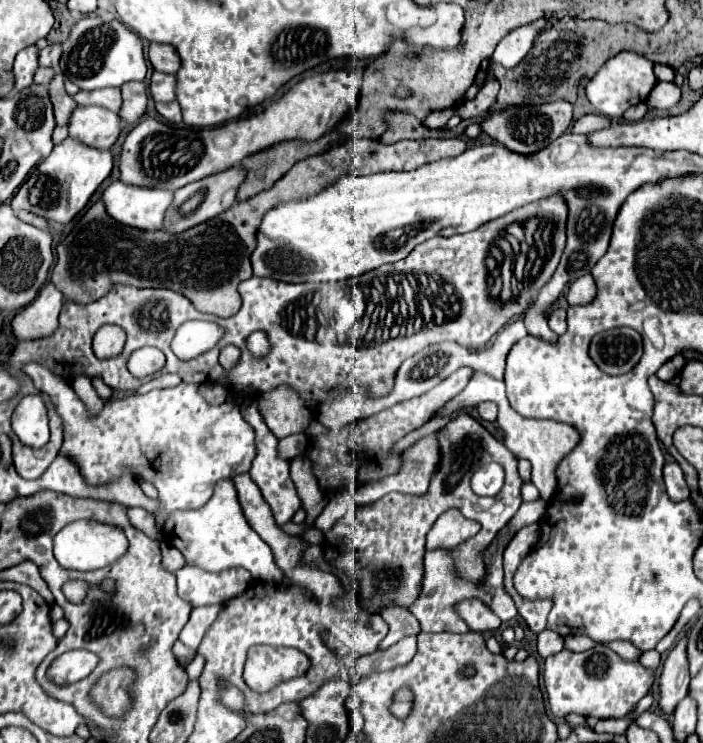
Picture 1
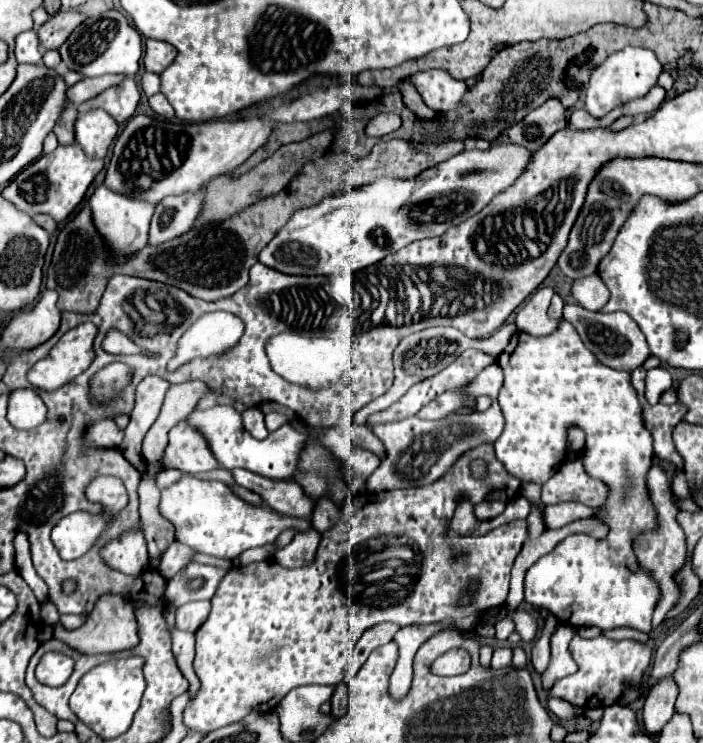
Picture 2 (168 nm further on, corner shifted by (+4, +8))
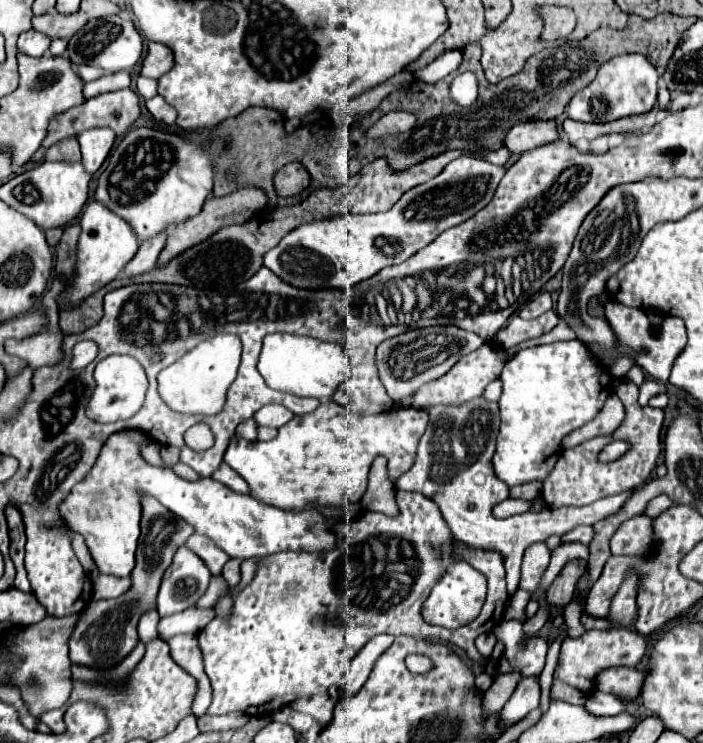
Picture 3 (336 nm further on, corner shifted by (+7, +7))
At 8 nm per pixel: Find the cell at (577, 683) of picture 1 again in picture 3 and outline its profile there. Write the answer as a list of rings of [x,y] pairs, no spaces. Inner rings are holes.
[[[613,625],[611,629],[605,631],[585,631],[581,637],[571,639],[565,637],[561,643],[561,653],[559,661],[555,667],[555,679],[567,681],[573,687],[579,687],[583,691],[595,691],[595,677],[601,669],[613,667],[613,665],[625,665],[625,667],[635,667],[643,655],[645,655],[645,639],[633,629],[625,629],[619,625]]]

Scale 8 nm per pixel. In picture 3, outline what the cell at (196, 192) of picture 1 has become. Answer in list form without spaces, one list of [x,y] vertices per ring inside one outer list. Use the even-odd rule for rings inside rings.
[[[161,233],[153,239],[141,243],[135,257],[125,265],[125,277],[137,277],[137,275],[143,275],[143,273],[151,271],[157,263],[157,257],[159,257],[161,249],[165,247],[165,239],[167,239],[167,233]]]

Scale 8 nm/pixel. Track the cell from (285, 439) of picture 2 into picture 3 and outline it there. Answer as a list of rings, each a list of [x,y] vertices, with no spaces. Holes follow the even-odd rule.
[[[325,399],[321,401],[317,411],[295,415],[289,423],[279,427],[277,437],[267,443],[247,441],[235,435],[225,451],[223,461],[247,481],[249,491],[255,499],[261,499],[263,503],[279,509],[303,511],[309,507],[343,507],[347,503],[357,505],[367,491],[369,469],[377,457],[387,459],[387,477],[391,483],[395,483],[397,477],[401,477],[413,467],[417,455],[417,443],[425,433],[427,421],[429,417],[425,409],[395,407],[373,415],[361,415],[361,413],[349,413],[343,405]]]

